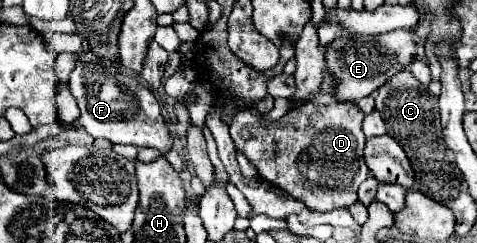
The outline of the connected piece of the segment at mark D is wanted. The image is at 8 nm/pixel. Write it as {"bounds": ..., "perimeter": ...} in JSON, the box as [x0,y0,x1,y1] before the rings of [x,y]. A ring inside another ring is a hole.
{"bounds":[231,95,369,211],"perimeter":[[[317,95],[311,103],[289,111],[279,121],[267,121],[251,109],[241,109],[231,119],[231,137],[235,147],[255,165],[261,179],[289,193],[293,199],[303,201],[311,211],[333,211],[339,207],[351,207],[357,201],[359,185],[369,177],[369,169],[363,159],[365,135],[361,131],[363,113],[355,103],[339,103],[333,95]]]}

